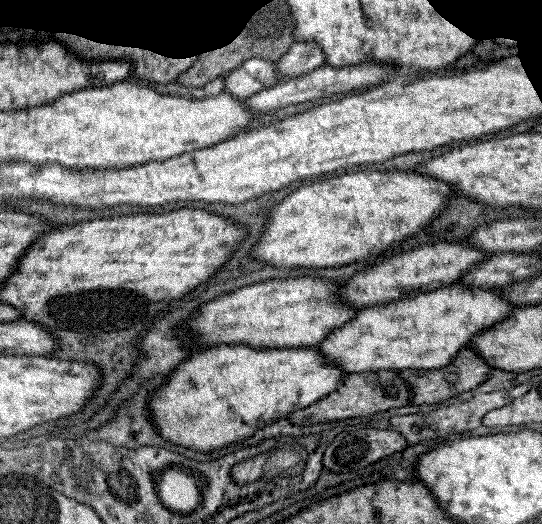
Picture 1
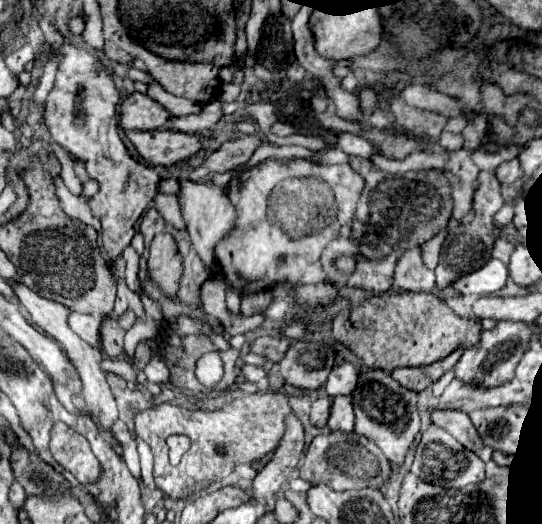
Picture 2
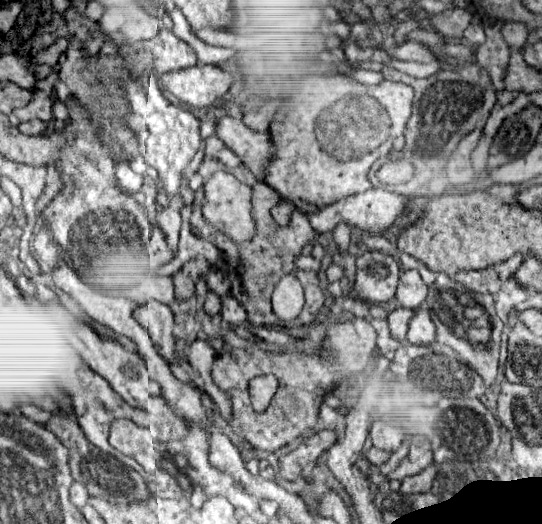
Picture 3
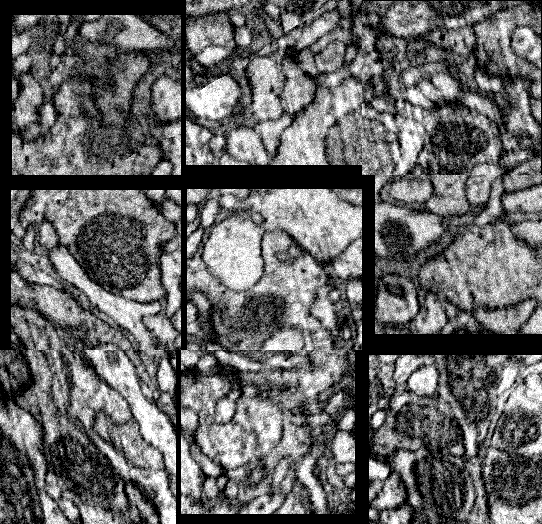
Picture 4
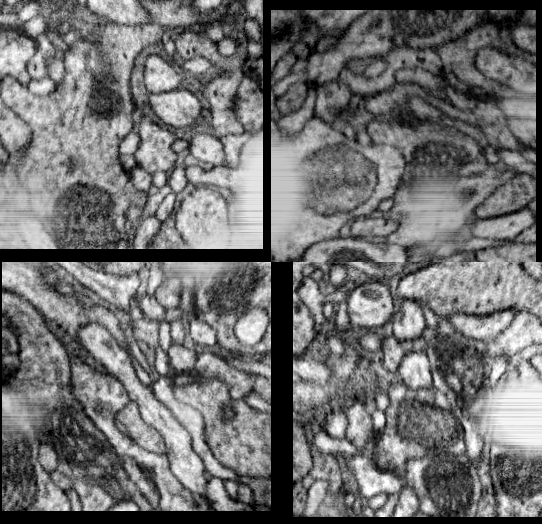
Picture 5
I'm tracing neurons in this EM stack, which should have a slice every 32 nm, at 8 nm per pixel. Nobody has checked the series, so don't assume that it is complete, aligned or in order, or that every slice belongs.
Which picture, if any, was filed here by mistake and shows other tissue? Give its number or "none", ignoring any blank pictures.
1

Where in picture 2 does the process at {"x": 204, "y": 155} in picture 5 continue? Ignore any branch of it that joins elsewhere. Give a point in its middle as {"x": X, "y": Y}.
{"x": 209, "y": 215}

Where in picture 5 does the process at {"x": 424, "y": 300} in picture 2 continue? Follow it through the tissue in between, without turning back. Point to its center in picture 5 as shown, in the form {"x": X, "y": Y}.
{"x": 473, "y": 276}

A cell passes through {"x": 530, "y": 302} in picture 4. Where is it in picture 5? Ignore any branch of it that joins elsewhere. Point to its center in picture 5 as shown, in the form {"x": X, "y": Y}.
{"x": 480, "y": 328}

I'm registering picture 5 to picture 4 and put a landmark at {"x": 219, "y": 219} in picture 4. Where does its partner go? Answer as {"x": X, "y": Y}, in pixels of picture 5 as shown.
{"x": 187, "y": 188}

